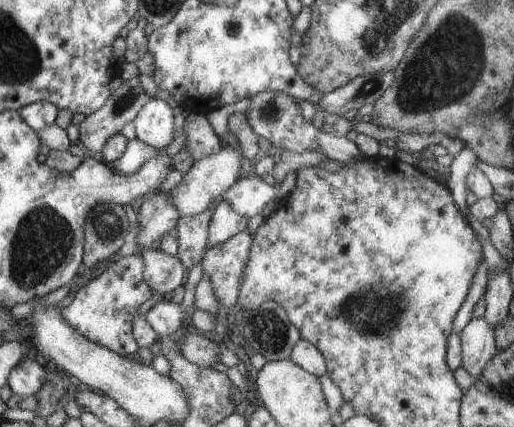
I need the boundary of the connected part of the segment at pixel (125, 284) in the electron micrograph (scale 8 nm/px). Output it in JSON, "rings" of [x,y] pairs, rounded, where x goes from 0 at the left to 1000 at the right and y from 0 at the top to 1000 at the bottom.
{"rings":[[[257,595],[232,602],[195,646],[160,670],[136,712],[117,726],[117,740],[165,794],[224,824],[230,834],[251,834],[268,820],[257,787],[255,754],[268,738],[272,714],[292,698],[294,679],[276,651],[276,602]]]}

